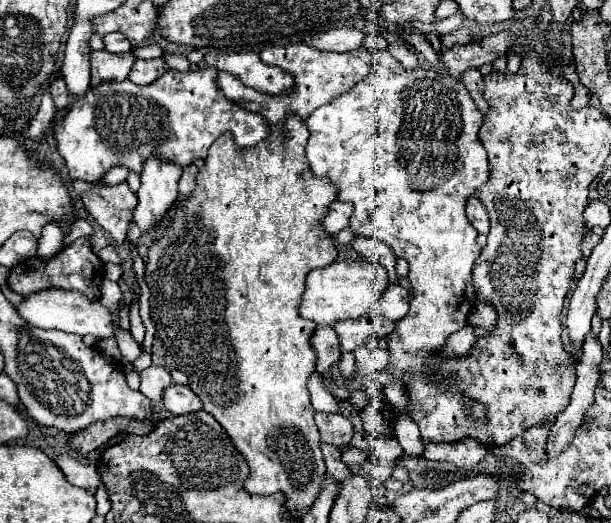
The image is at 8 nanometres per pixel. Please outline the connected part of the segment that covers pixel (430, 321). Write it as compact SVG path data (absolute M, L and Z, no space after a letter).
M388 50L376 54L374 70L360 84L314 110L305 121L310 132L305 146L310 170L318 178L324 174L332 180L338 188L338 200L352 202L354 214L350 228L356 234L386 242L398 258L410 264L408 278L414 286L410 312L388 336L388 368L398 378L406 372L436 372L436 368L446 362L438 356L438 348L442 348L452 332L466 326L474 304L472 266L480 256L480 246L476 244L478 232L466 218L466 202L478 194L490 172L486 150L478 140L482 122L482 114L460 80L432 68L406 70Z

